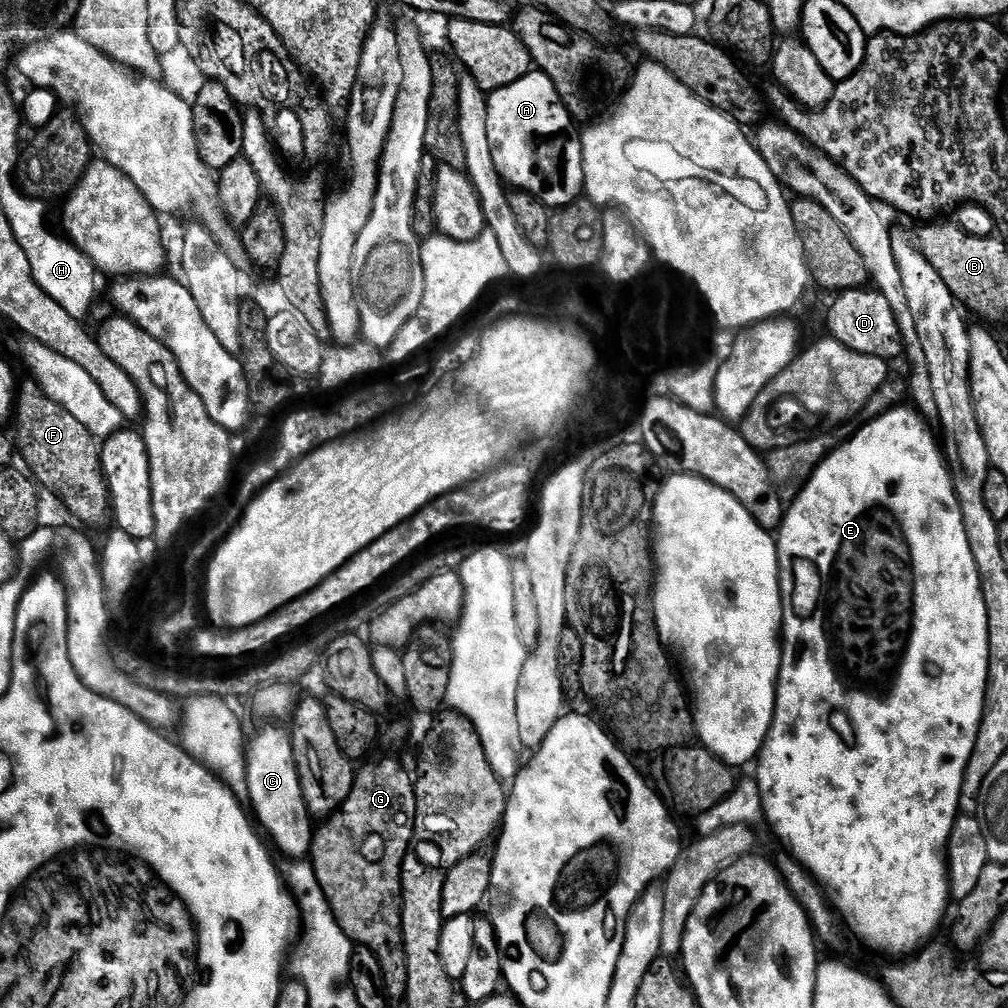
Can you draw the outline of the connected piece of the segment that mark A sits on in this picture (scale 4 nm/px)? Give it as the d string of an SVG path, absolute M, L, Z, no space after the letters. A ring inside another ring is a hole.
M533 70L505 88L487 97L488 140L494 149L495 163L505 181L512 180L516 188L533 192L548 210L565 208L581 199L584 190L584 159L578 147L577 133L572 133L574 119L560 100L553 82L545 72Z

